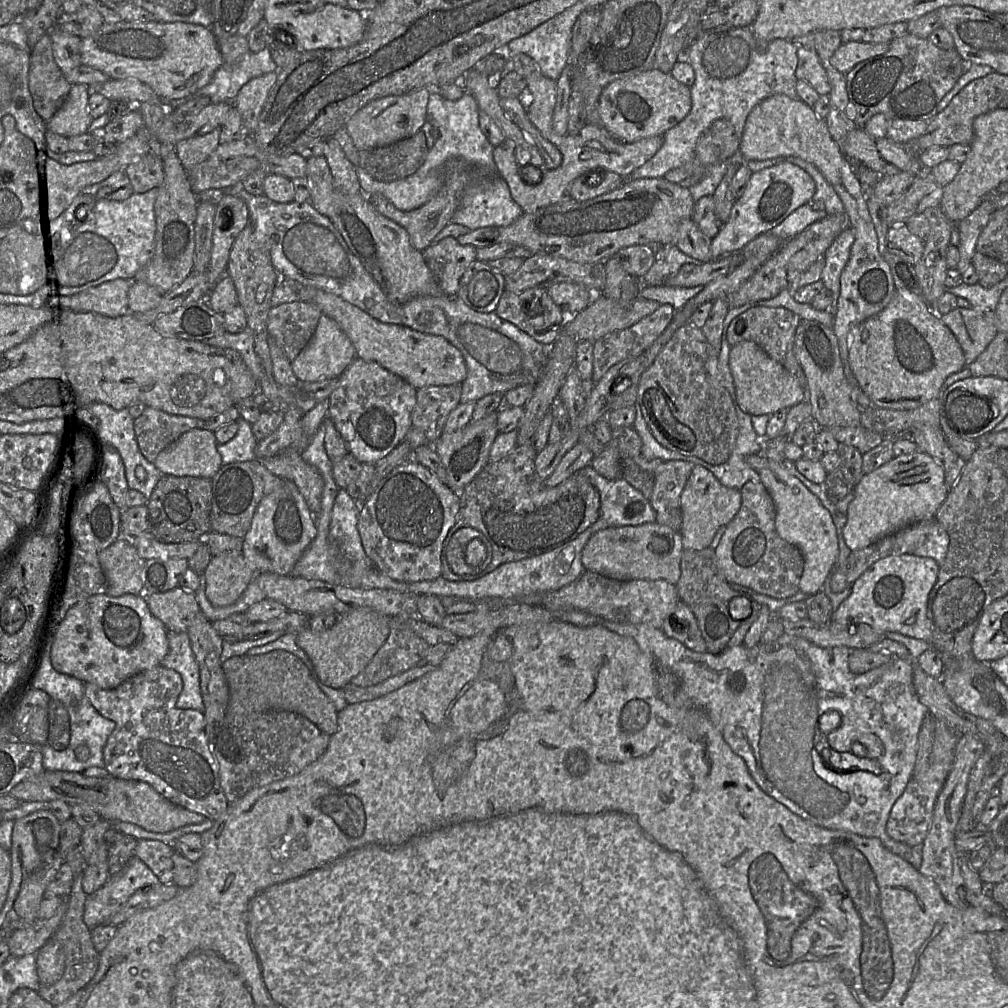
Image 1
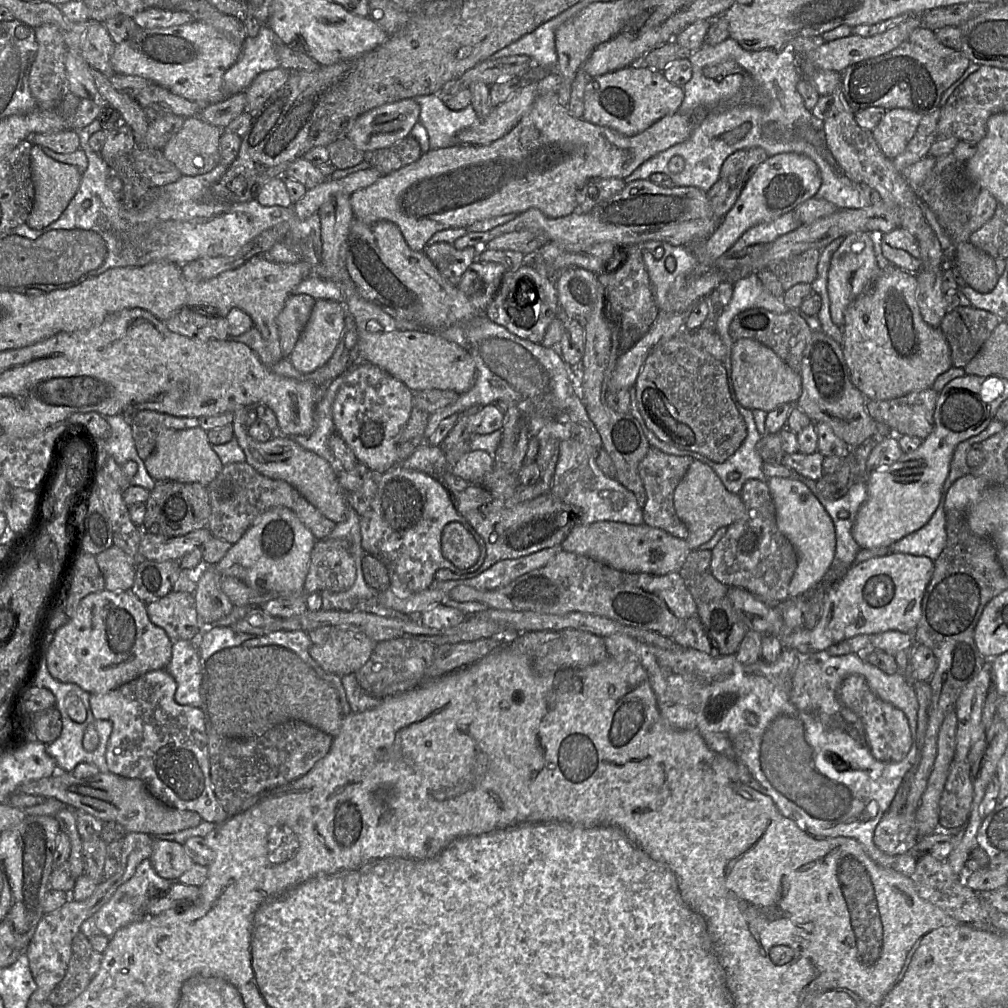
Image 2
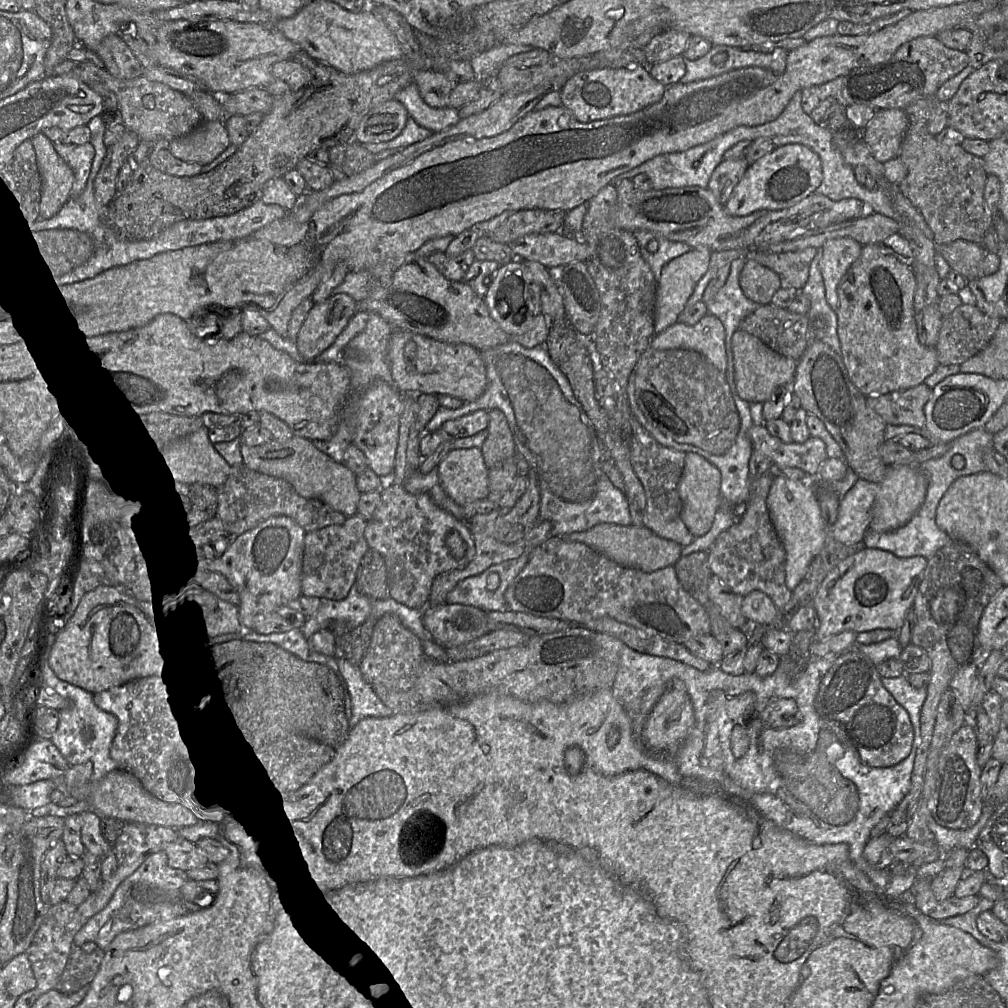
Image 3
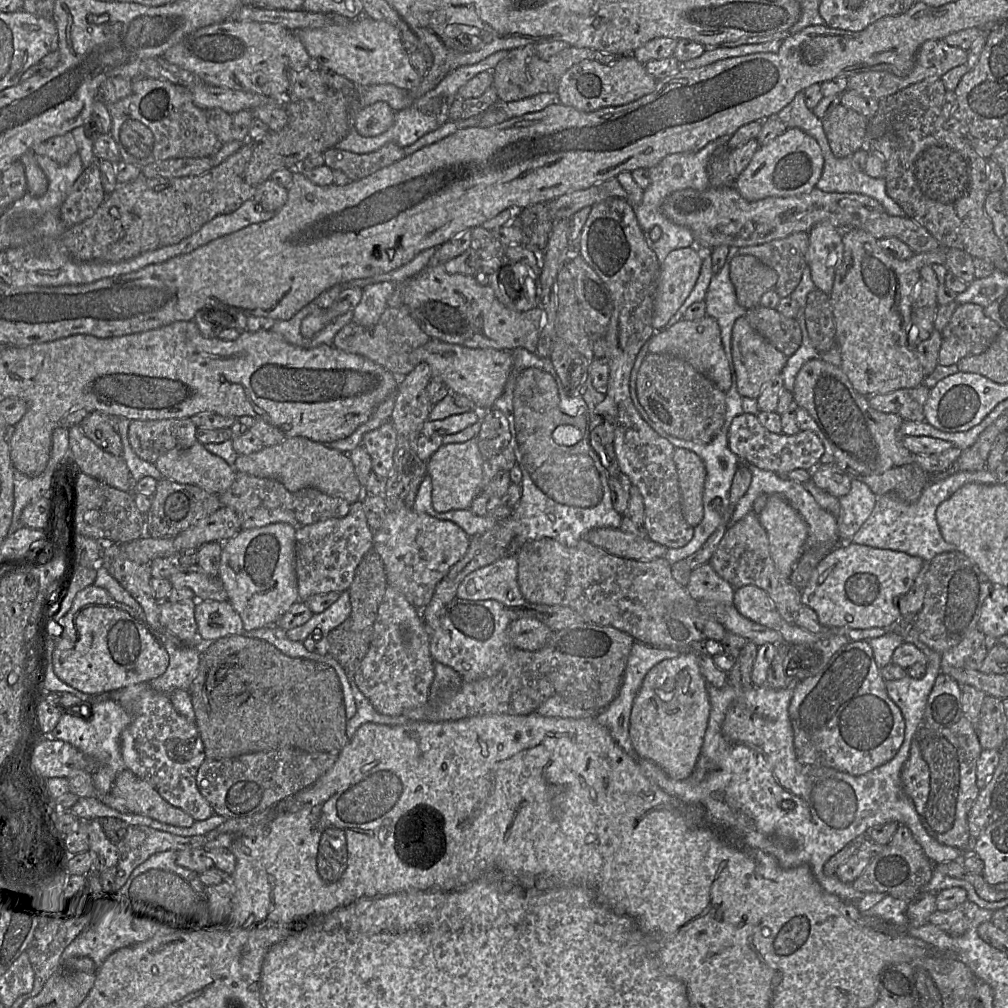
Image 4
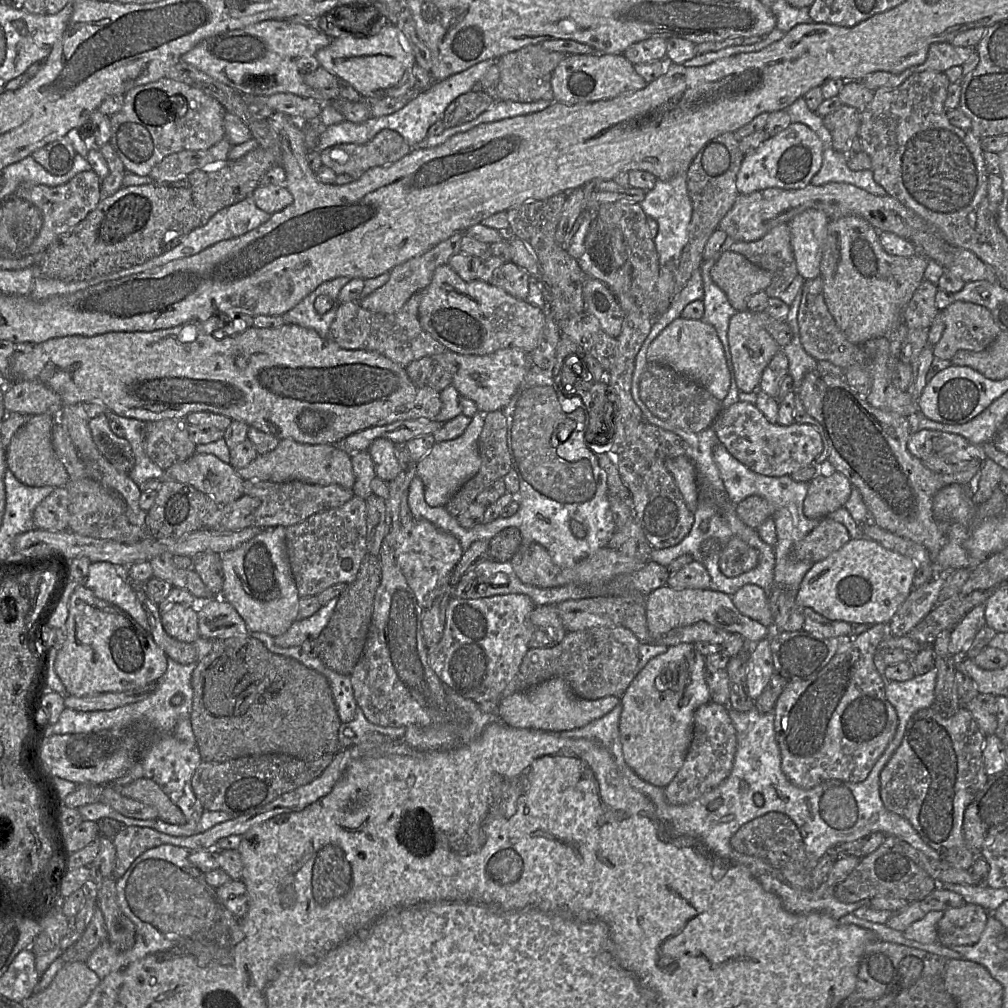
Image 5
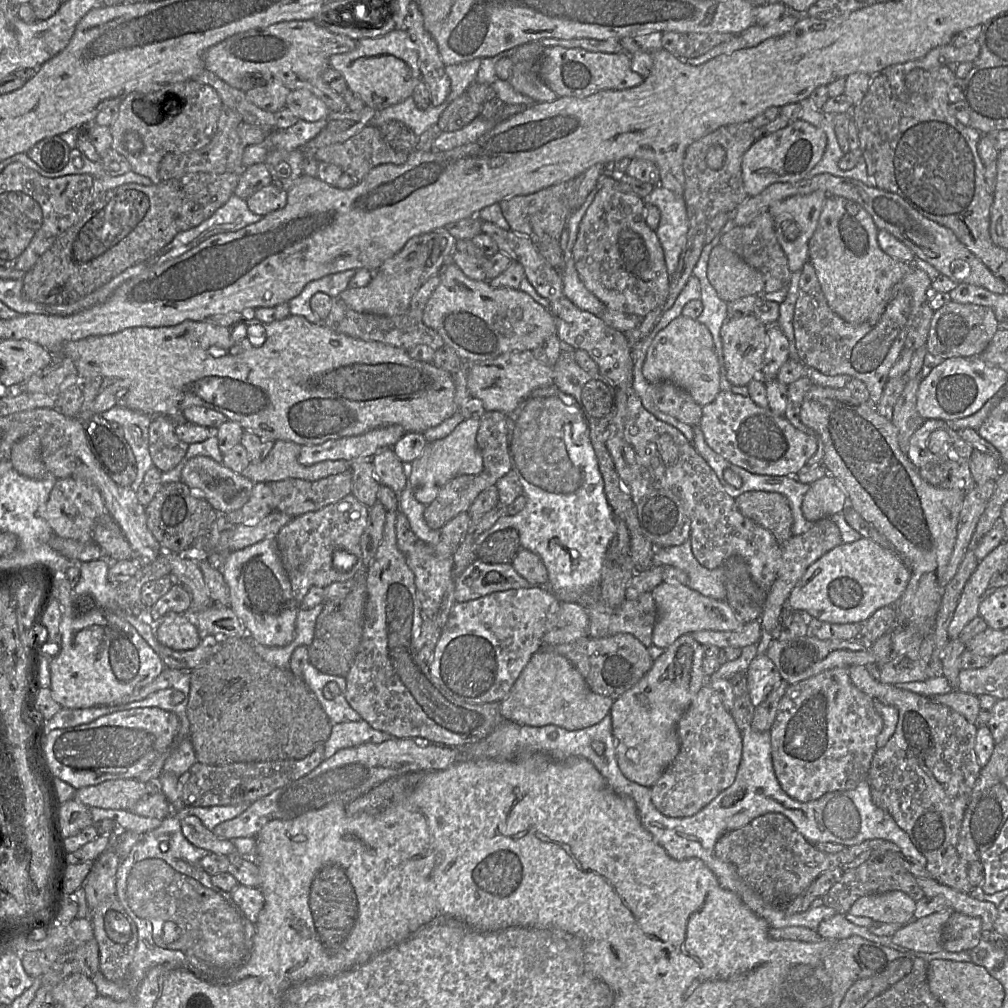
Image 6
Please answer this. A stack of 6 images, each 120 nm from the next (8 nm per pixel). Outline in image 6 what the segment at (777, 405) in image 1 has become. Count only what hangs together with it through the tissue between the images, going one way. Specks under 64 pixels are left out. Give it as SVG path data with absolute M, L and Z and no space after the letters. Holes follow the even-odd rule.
M753 314L741 318L728 318L721 327L721 339L728 380L734 386L747 386L760 374L768 346L767 326Z

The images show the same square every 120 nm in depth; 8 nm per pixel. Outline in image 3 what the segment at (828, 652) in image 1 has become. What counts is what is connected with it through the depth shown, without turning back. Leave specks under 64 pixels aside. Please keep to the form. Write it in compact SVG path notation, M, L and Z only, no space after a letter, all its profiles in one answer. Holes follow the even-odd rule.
M624 644L611 691L631 719L634 733L638 741L641 741L644 723L664 693L666 684L675 678L682 680L692 702L695 725L674 753L667 754L674 760L679 773L685 777L713 782L727 792L724 782L729 779L744 790L754 793L749 801L777 826L816 845L846 843L854 865L885 895L898 898L914 884L917 867L893 861L886 868L874 868L863 857L863 850L874 825L892 812L910 790L916 751L921 743L920 714L927 689L913 687L906 674L881 678L885 689L909 714L914 739L910 754L898 764L880 768L868 766L860 760L843 727L836 721L821 718L815 710L814 702L821 680L834 664L837 655L810 655L808 663L801 670L788 656L782 656L780 664L771 675L760 677L755 672L728 674L717 665L700 671L681 661L641 653Z

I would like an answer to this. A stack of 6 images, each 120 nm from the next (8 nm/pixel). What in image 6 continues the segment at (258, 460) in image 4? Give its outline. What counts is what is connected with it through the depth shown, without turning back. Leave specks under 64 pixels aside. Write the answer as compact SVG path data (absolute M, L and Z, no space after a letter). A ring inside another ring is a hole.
M277 440L268 455L257 463L250 463L241 474L257 482L274 482L287 478L316 481L351 468L346 460L325 460L306 466L298 461L301 445L292 441Z

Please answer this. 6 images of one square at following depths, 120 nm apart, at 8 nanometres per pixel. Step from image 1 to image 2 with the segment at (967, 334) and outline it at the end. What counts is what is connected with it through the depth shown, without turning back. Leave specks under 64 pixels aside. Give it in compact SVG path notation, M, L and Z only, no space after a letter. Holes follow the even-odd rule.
M960 305L946 313L939 327L949 344L952 366L964 368L1002 321L996 314L971 306Z

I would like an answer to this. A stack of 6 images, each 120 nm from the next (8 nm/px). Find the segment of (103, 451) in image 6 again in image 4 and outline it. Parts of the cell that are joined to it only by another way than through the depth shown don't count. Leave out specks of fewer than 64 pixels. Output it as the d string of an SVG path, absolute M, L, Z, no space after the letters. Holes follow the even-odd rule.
M91 411L81 421L80 427L87 437L99 447L115 456L122 456L123 445L119 433L111 423L111 417L105 412Z

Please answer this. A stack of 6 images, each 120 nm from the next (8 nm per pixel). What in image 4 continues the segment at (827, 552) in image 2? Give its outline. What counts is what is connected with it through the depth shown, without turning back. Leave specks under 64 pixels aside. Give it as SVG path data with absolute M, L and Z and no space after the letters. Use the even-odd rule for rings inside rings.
M770 495L759 514L767 532L775 567L785 578L804 553L808 527L800 514L781 495Z

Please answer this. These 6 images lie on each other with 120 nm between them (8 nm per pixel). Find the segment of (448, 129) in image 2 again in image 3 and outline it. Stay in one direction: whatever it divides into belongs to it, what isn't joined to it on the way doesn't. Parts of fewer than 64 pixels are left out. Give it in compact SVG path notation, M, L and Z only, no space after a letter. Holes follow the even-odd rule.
M414 83L400 90L394 99L405 106L409 117L433 133L454 126L461 120L456 108L433 108L426 104Z

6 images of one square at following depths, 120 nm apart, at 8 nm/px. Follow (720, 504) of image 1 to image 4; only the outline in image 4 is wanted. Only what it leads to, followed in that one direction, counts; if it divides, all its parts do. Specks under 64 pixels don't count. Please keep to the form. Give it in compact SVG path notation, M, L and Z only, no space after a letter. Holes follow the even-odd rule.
M676 448L673 460L678 473L682 514L689 525L696 527L704 517L703 491L707 475L704 462L685 448Z

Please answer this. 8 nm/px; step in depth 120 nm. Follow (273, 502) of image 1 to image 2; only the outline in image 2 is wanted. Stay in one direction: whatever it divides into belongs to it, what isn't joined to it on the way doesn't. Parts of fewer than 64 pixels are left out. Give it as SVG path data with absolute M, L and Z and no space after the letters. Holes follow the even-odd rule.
M286 507L272 508L259 515L213 567L222 576L237 578L259 593L303 594L316 541L292 510Z

